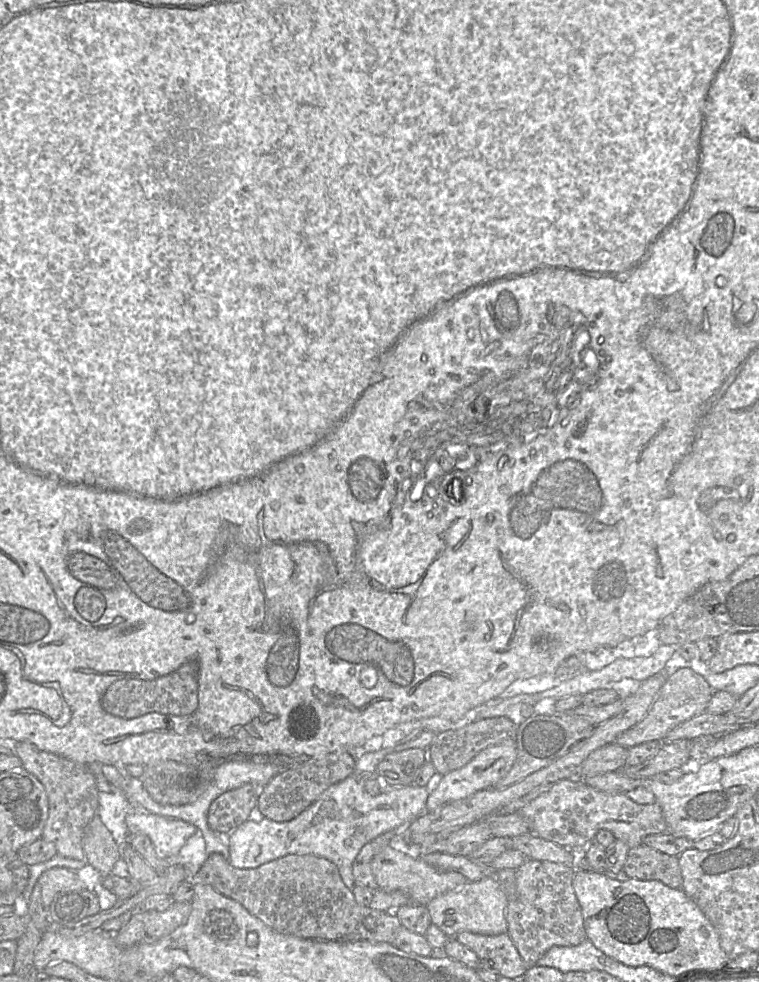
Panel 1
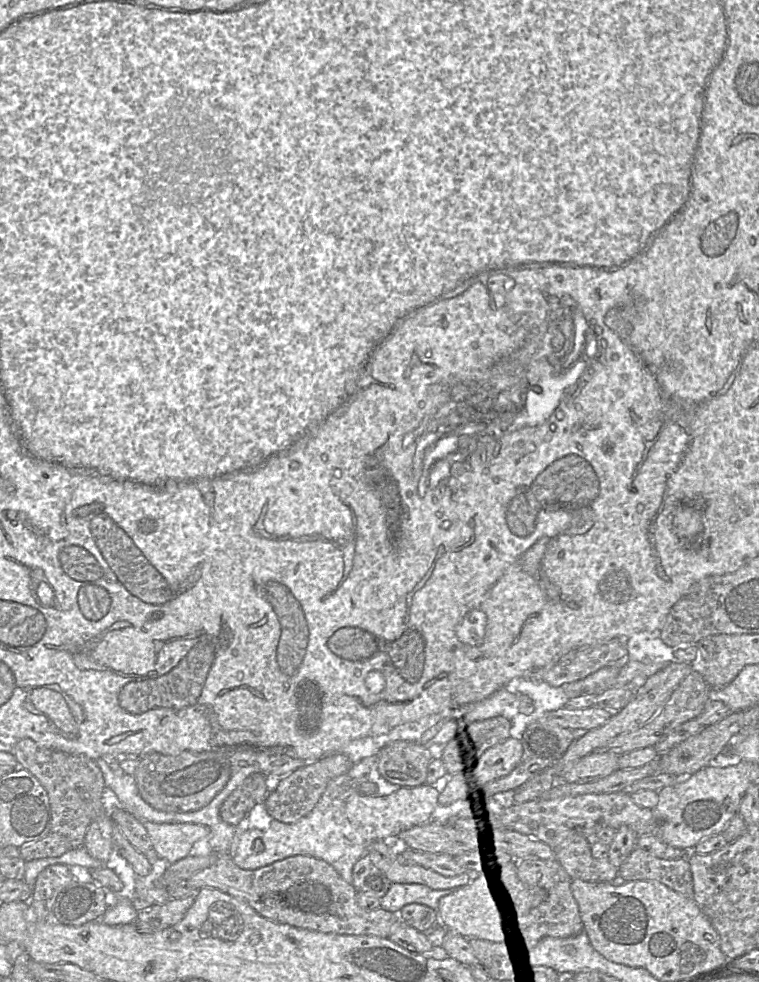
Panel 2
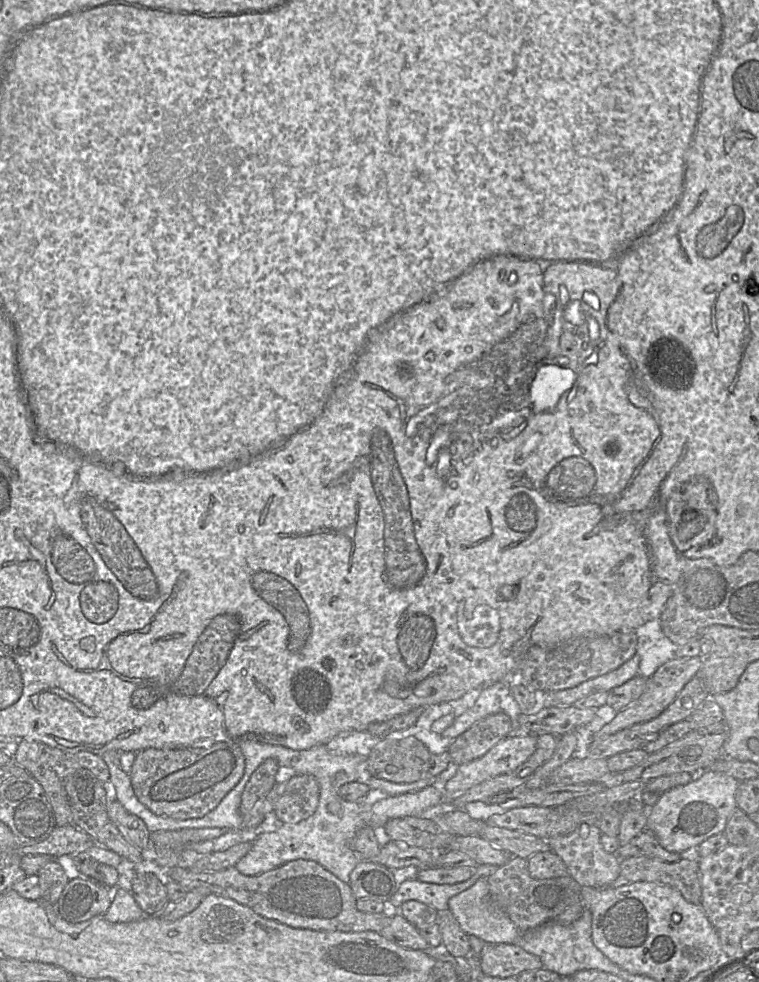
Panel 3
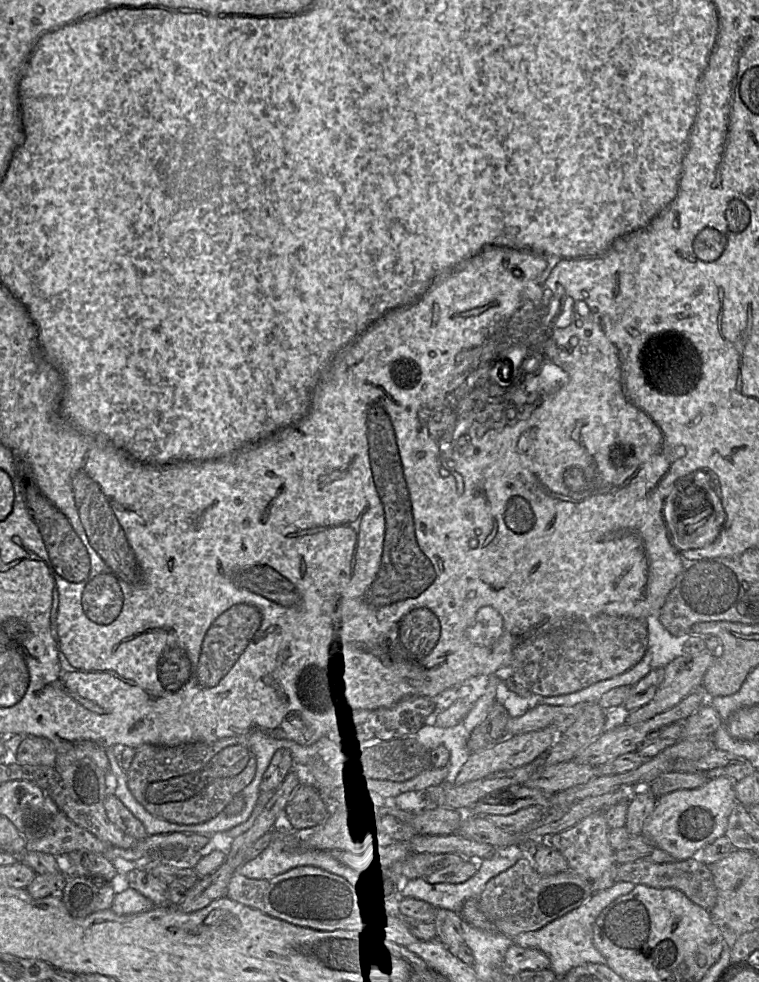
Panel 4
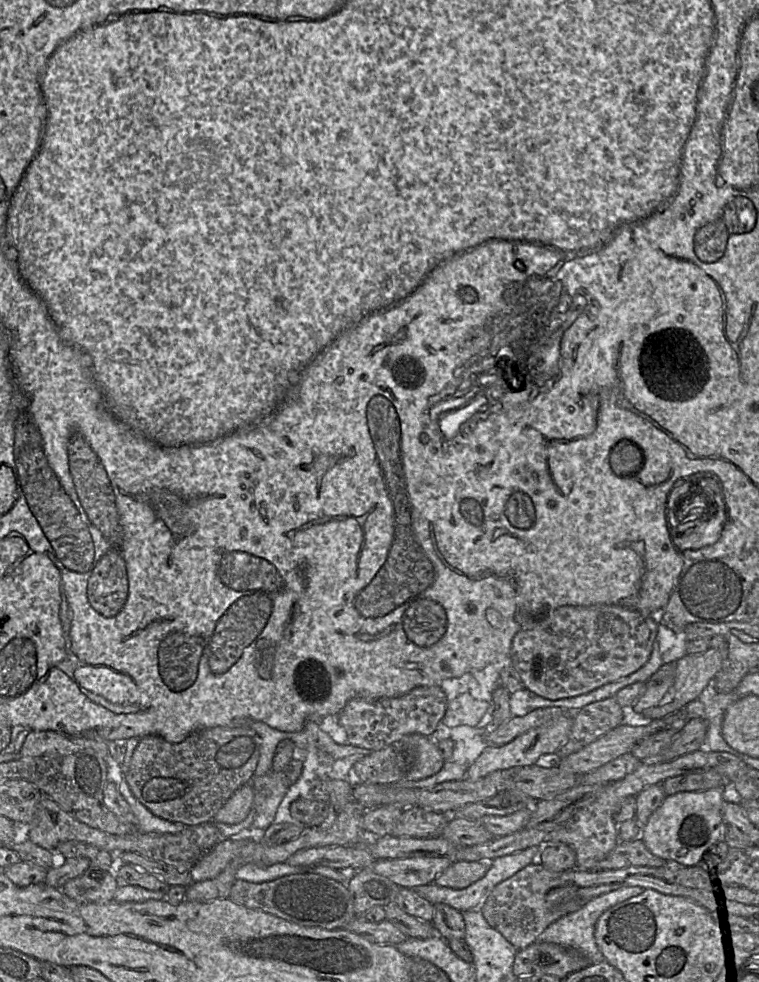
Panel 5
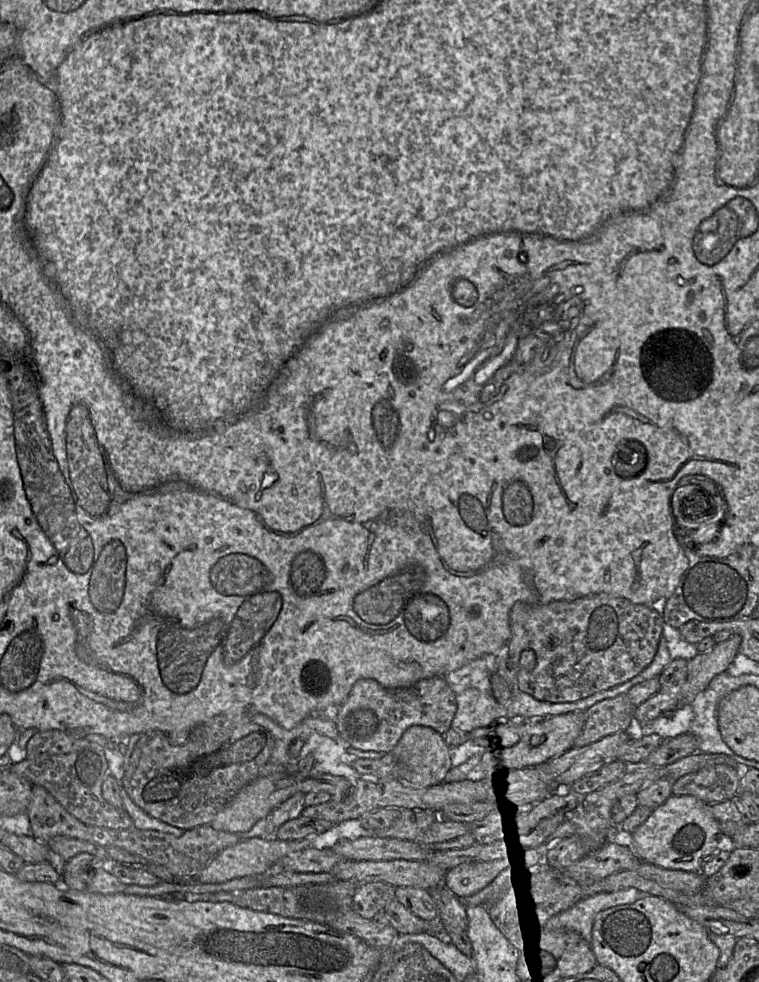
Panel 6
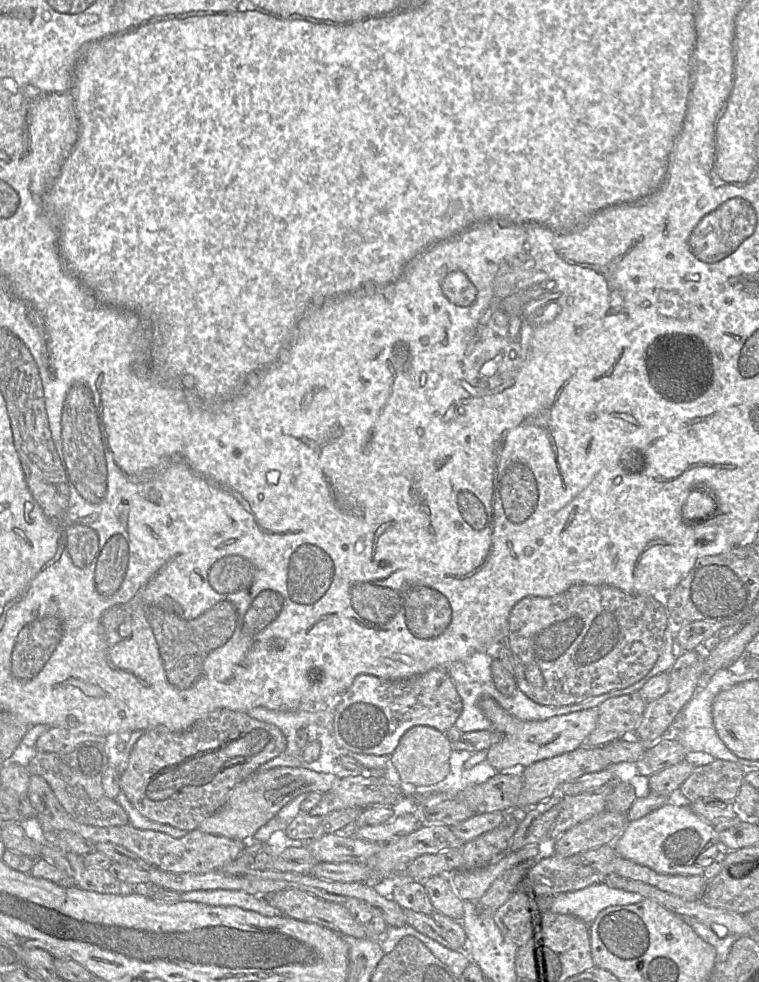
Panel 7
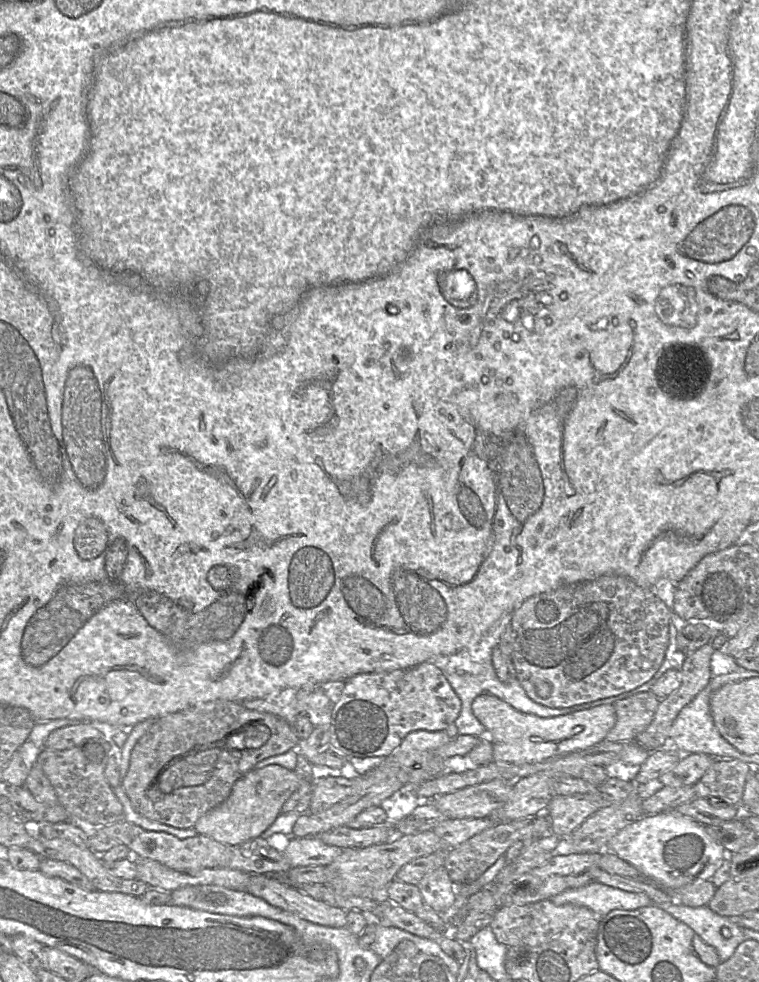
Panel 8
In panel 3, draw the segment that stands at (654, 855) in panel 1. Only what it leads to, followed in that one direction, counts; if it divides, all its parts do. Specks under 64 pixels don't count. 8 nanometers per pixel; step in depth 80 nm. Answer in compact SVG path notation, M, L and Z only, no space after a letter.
M692 854L678 861L665 862L647 856L632 856L620 860L620 876L630 882L647 881L676 887L685 899L700 904L702 897L701 873L698 859Z

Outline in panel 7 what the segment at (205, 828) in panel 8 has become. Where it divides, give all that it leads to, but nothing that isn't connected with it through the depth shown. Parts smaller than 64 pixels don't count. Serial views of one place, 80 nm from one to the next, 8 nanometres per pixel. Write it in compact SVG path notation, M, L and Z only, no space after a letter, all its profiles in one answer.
M276 767L265 772L255 772L237 784L226 803L213 815L204 819L197 827L202 832L248 841L255 832L274 818L281 808L303 793L326 793L340 779L331 773L320 773L305 767Z

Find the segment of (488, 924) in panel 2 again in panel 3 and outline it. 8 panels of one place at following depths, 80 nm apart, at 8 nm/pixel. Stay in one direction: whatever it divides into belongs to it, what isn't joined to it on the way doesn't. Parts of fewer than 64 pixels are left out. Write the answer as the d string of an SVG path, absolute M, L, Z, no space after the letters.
M480 878L467 890L451 897L448 910L467 935L474 935L486 943L517 943L520 930L490 895L487 878Z

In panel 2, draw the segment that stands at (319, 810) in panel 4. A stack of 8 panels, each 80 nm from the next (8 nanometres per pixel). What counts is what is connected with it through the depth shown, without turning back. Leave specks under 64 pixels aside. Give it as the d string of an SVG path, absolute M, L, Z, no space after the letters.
M339 752L298 768L281 779L275 789L268 793L264 801L268 813L273 819L286 824L297 822L313 810L327 784L332 779L347 773L352 765L351 760Z

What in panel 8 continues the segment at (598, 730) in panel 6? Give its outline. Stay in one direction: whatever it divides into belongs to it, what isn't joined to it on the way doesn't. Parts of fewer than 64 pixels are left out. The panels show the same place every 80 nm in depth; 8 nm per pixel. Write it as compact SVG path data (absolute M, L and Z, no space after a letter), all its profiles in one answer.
M651 691L640 692L613 705L616 722L605 740L610 742L635 742L636 736L652 722L660 699Z

